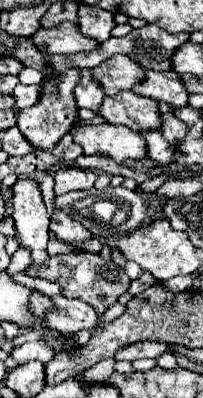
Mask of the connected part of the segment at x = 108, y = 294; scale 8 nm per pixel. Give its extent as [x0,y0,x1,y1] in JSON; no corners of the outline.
[25,252,131,314]

